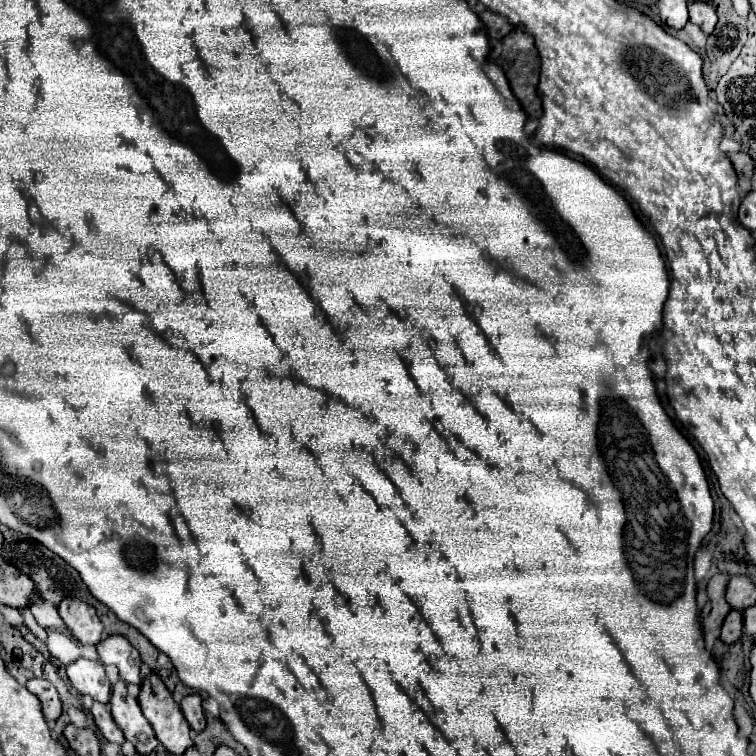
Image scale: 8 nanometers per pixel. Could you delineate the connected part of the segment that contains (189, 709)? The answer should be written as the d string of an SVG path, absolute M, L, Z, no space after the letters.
M198 694L184 696L182 702L180 702L180 708L182 708L182 714L184 714L184 718L188 720L190 728L192 728L194 732L202 732L204 726L206 726L204 708L202 708L202 698L200 698Z

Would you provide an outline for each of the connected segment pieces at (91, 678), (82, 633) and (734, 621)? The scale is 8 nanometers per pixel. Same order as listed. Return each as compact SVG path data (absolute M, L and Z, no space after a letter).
M80 658L72 664L68 664L68 678L72 686L82 694L90 696L96 702L108 704L112 696L112 684L104 674L102 662L92 662L86 658Z
M64 598L58 606L58 612L78 642L96 646L102 640L104 626L96 616L96 610L86 602L76 598Z
M730 610L722 624L722 636L720 640L726 644L734 644L742 636L742 612L740 610Z

